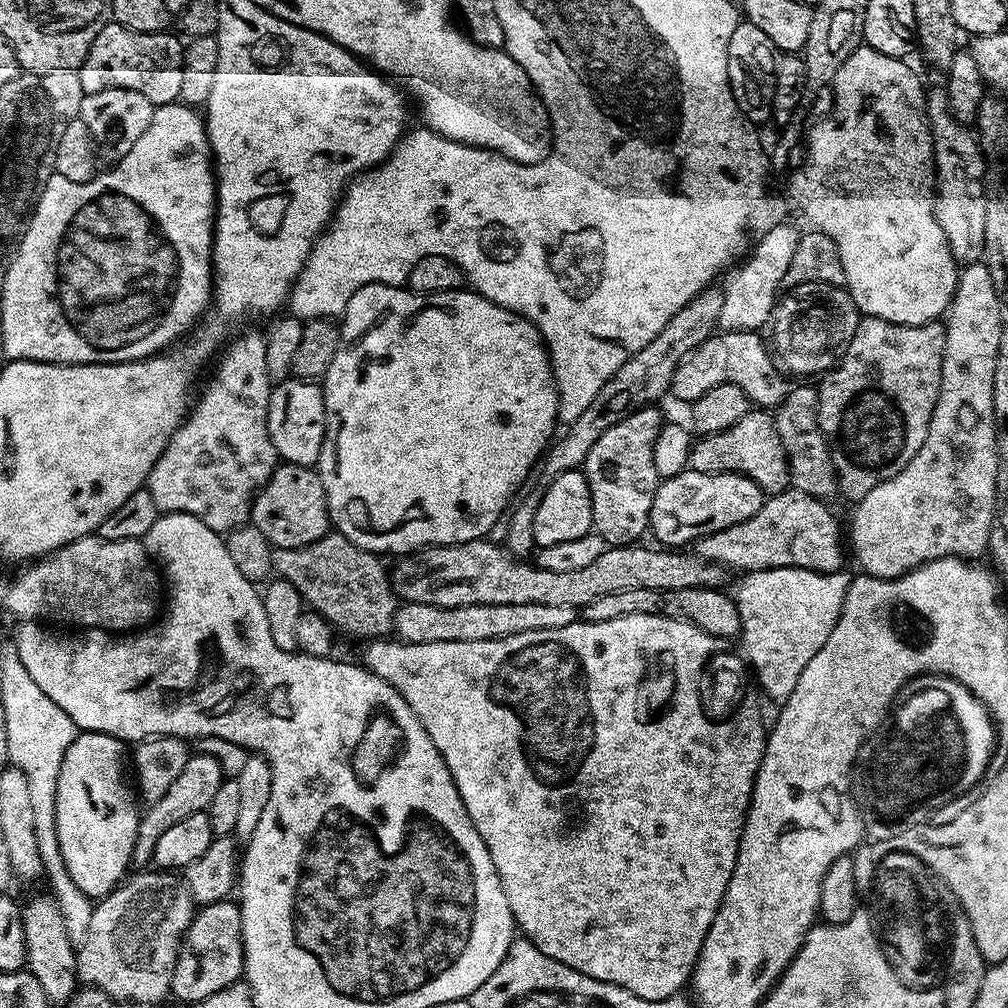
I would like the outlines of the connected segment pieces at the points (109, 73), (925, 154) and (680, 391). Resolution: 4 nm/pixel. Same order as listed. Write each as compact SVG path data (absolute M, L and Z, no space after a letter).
M115 22L102 26L102 30L98 30L98 38L94 38L78 69L84 95L98 94L98 90L121 88L138 90L138 94L150 98L153 106L177 103L182 90L185 41L173 32L139 32Z
M859 46L843 62L837 76L832 80L833 108L824 120L811 125L806 138L807 160L792 175L792 200L800 207L800 212L809 220L815 231L829 236L838 246L838 258L844 263L844 275L848 293L854 298L856 307L864 316L877 316L886 322L895 324L930 324L939 321L948 311L952 295L956 289L958 265L950 254L946 234L938 226L936 201L934 199L934 169L932 166L932 130L928 126L928 117L924 111L925 85L920 85L914 69L908 62L890 58L890 54L878 54L878 50Z
M717 331L702 342L674 370L671 395L680 400L691 402L702 398L702 394L714 390L714 386L739 386L746 390L749 401L764 410L775 410L786 398L790 387L789 377L778 370L772 355L764 347L760 332Z

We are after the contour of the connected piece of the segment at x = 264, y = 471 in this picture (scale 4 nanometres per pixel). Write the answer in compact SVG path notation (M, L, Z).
M244 332L237 340L229 339L215 364L216 373L201 392L199 389L188 415L170 438L168 448L162 450L158 462L154 462L146 487L161 513L185 512L206 522L210 530L227 534L233 528L249 523L252 501L278 463L268 436L268 407L274 385L270 374L266 374L264 332Z

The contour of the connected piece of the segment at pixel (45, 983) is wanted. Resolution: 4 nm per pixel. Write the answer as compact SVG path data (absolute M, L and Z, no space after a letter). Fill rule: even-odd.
M44 892L32 897L21 909L23 914L23 933L26 935L27 969L38 979L42 992L46 994L49 1005L67 1007L73 994L78 990L77 958L73 944L66 933L66 924L58 910L57 902Z

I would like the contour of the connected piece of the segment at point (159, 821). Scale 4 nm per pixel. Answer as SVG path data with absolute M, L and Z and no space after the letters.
M201 752L189 755L186 766L182 766L178 778L174 778L170 790L166 790L166 794L162 794L162 798L151 801L145 807L148 809L143 809L136 835L136 845L132 851L132 864L137 869L147 869L152 864L154 846L158 846L158 838L162 838L162 834L166 834L166 830L170 830L170 826L174 826L174 822L182 822L182 818L186 818L190 814L207 812L218 786L222 786L225 778L222 766L218 766L218 762L214 762L214 758Z

